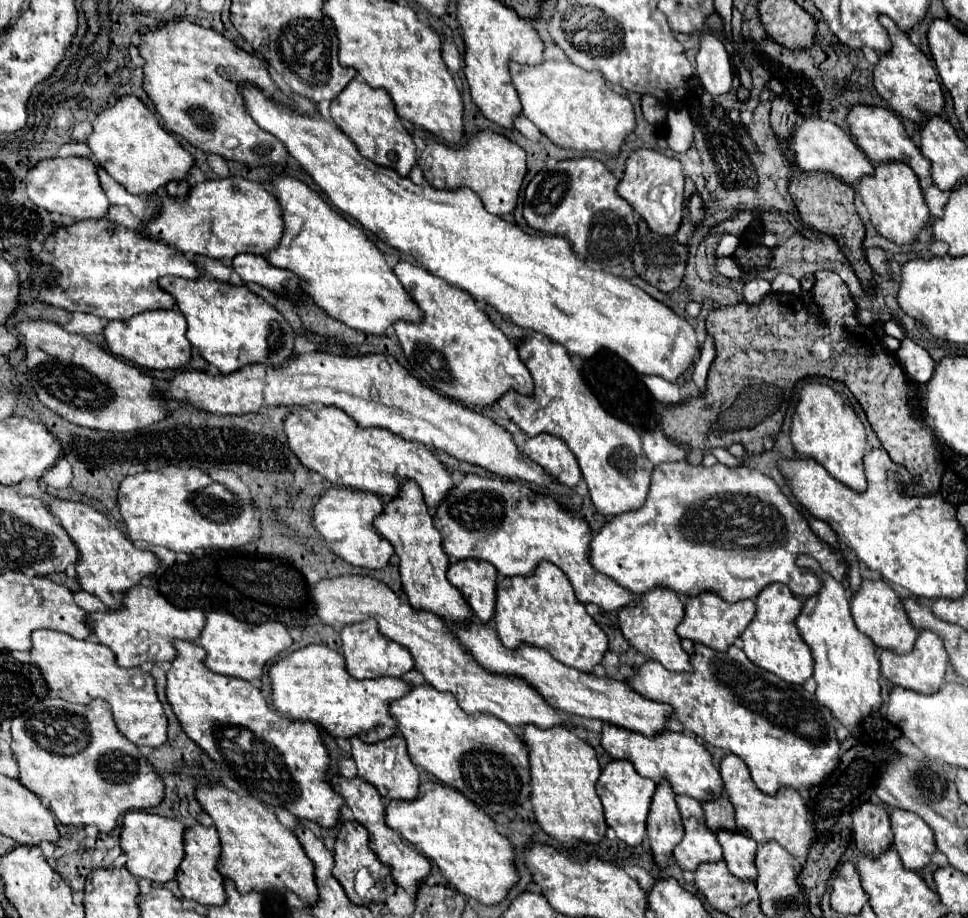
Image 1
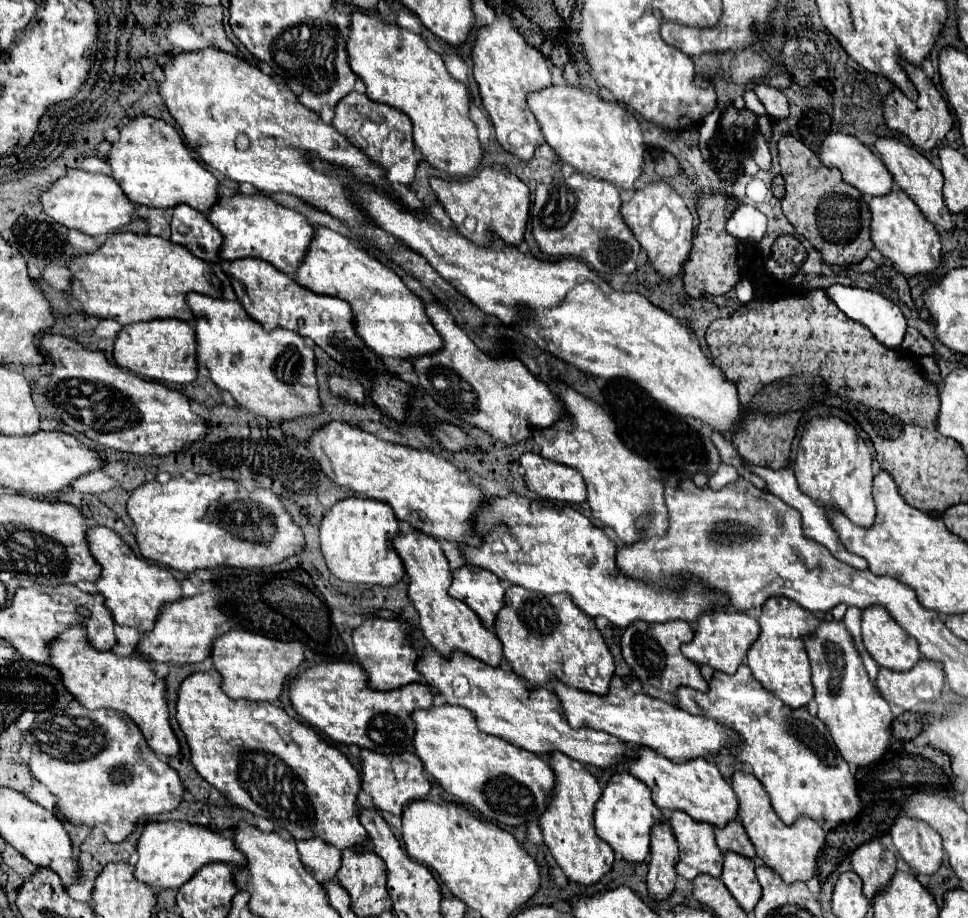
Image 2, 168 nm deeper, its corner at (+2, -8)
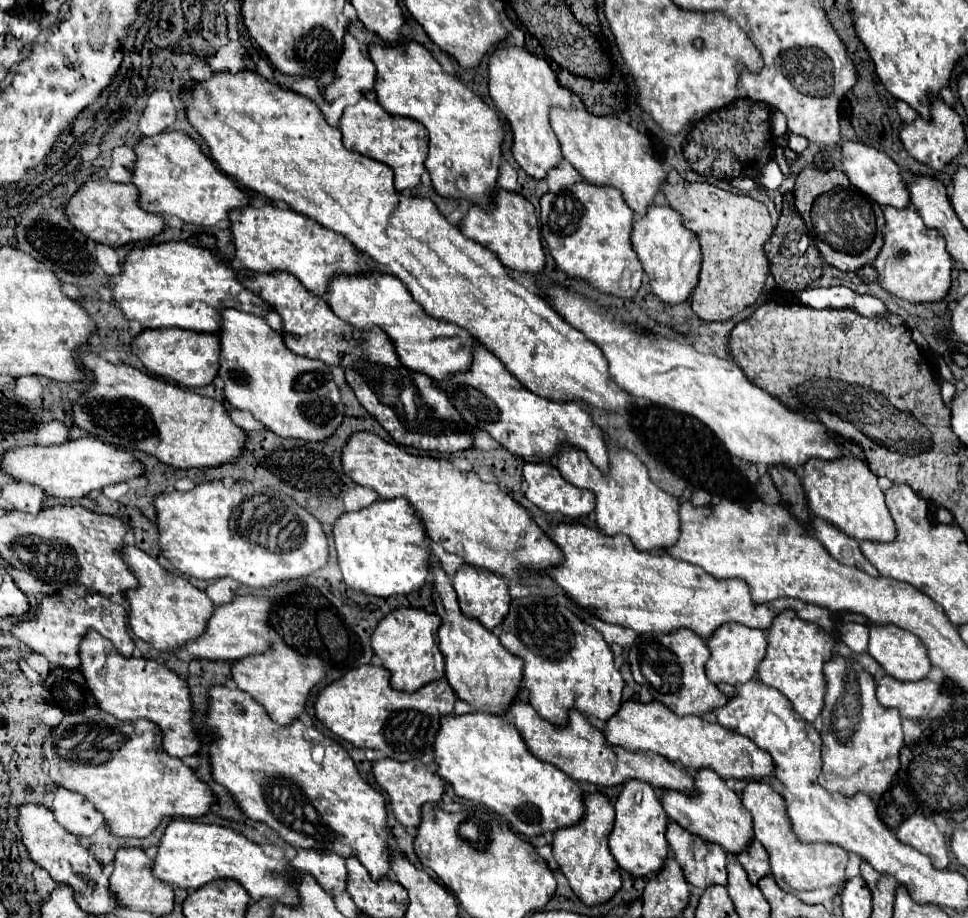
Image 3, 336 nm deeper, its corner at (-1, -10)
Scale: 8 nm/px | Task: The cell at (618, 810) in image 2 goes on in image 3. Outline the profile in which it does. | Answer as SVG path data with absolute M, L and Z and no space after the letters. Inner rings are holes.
M628 780L624 784L614 808L616 808L616 820L614 820L610 838L608 838L614 860L620 864L620 868L630 872L632 876L656 874L668 856L668 844L666 844L668 816L662 810L656 790L652 786L648 786L646 782Z

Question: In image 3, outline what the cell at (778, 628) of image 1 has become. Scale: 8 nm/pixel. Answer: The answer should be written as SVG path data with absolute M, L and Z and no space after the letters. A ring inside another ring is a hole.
M790 608L774 618L766 634L768 634L768 648L764 660L758 666L758 678L766 686L772 686L778 692L782 692L806 722L814 722L822 710L822 698L824 698L822 664L830 658L836 636L828 630L822 630L814 622L798 618L798 614Z

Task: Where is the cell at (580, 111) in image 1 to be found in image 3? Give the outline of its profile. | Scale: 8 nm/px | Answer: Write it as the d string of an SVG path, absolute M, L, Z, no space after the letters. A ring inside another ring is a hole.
M550 110L550 124L558 136L562 156L578 170L578 174L596 186L614 186L624 194L626 204L644 216L646 208L652 204L656 192L660 190L666 170L654 156L650 140L646 134L622 122L618 116L594 116L586 110Z

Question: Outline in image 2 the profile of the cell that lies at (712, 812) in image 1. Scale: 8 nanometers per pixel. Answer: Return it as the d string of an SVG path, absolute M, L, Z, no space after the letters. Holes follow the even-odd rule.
M739 820L729 822L725 828L715 828L715 838L717 838L717 846L723 852L735 852L735 854L747 856L751 860L757 858L755 848L753 848L753 844Z

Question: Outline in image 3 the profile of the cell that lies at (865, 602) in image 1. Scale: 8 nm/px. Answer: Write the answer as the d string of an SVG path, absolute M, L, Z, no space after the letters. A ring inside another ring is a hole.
M870 626L868 654L898 680L920 680L930 670L926 646L896 626Z

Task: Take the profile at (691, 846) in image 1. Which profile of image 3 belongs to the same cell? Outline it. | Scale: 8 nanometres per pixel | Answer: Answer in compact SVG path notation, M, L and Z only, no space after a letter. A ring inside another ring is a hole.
M676 822L668 824L666 840L692 886L706 888L710 884L726 884L728 854L724 848L714 842L704 842L700 836L690 834Z

